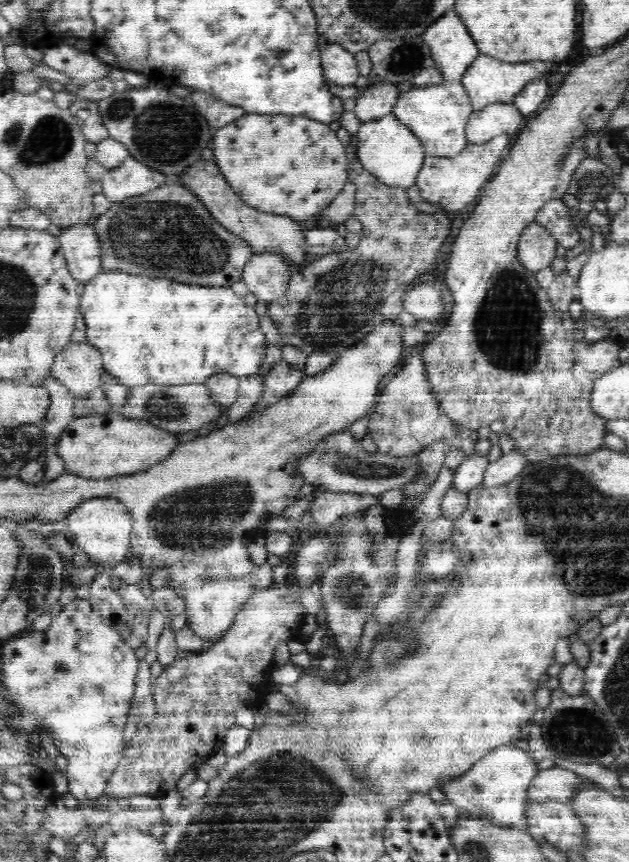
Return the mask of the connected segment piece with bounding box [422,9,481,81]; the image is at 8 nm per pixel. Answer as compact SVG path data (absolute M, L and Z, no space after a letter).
M449 9L435 24L429 25L422 37L431 49L431 57L434 59L435 66L441 70L443 80L461 81L468 66L481 53L468 29L464 27L462 18L454 9Z

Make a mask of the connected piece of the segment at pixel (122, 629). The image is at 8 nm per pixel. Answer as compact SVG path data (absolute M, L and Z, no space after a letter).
M100 573L89 584L88 600L93 610L100 613L102 622L113 628L130 648L144 646L148 636L148 624L152 616L153 603L140 589L138 583L127 584L116 574Z

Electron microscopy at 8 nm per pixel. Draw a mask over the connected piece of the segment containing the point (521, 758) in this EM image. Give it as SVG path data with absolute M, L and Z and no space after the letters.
M506 745L484 754L468 772L451 783L443 784L439 789L450 803L467 816L524 831L528 789L539 772L540 768L527 749Z

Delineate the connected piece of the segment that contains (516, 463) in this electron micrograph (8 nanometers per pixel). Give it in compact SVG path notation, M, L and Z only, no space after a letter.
M512 450L503 454L496 462L491 462L485 470L482 485L484 487L500 486L511 481L528 464L521 450Z

